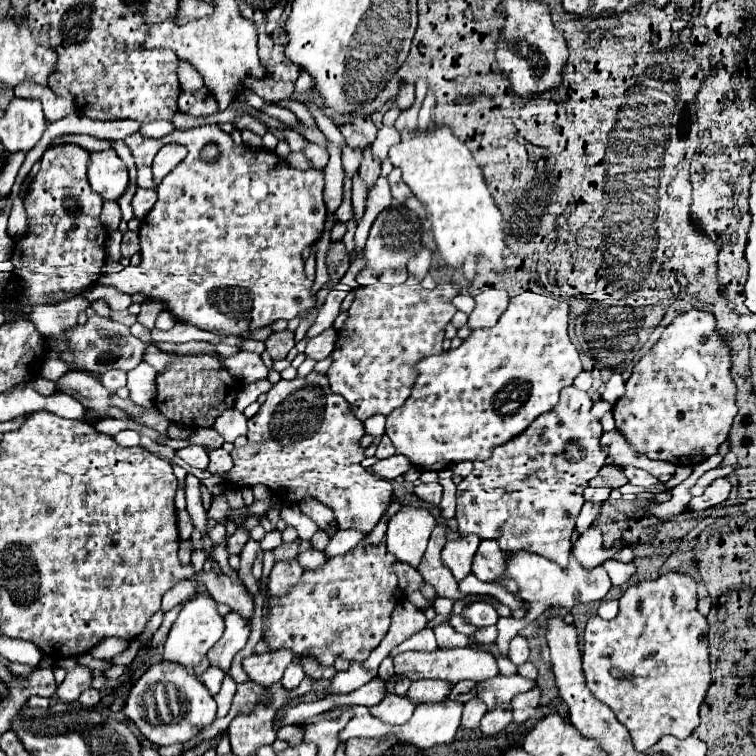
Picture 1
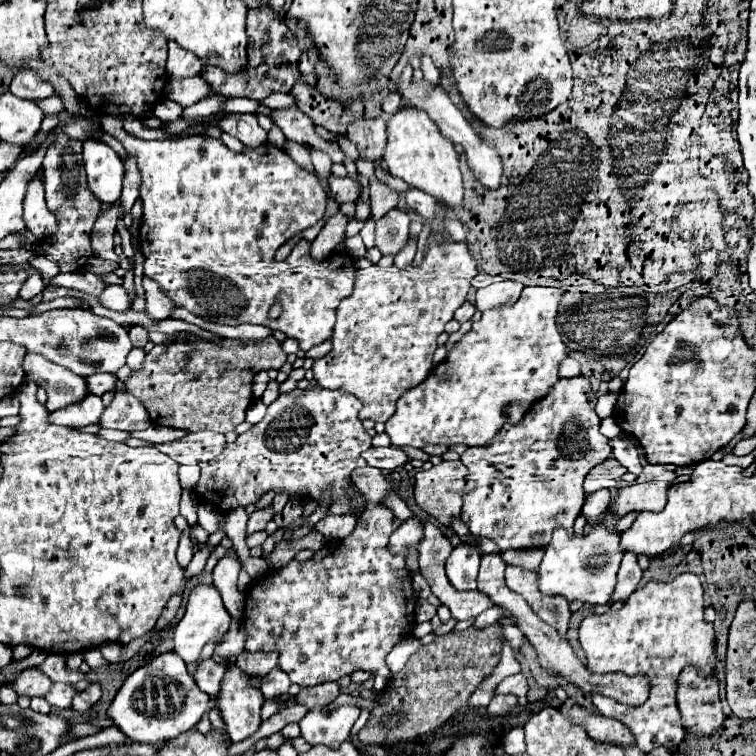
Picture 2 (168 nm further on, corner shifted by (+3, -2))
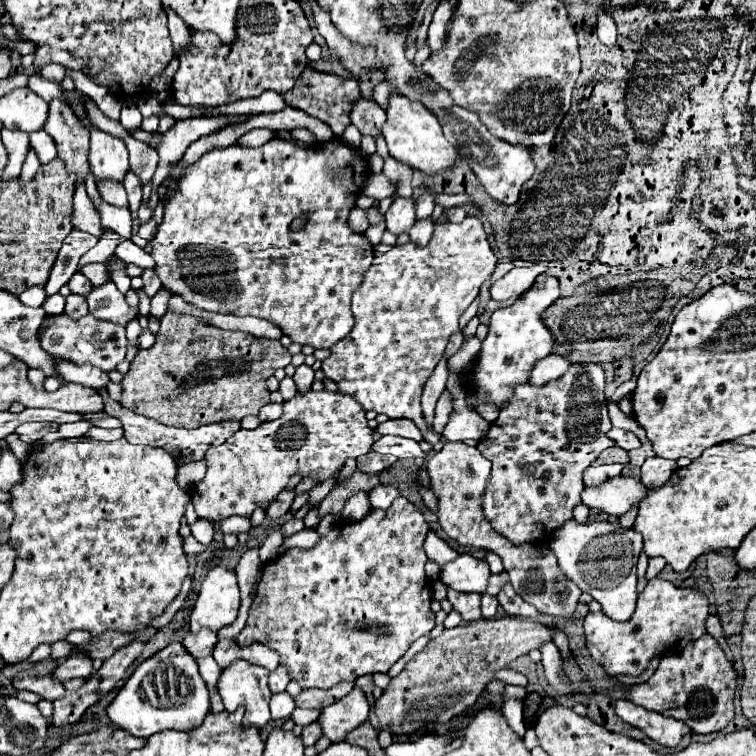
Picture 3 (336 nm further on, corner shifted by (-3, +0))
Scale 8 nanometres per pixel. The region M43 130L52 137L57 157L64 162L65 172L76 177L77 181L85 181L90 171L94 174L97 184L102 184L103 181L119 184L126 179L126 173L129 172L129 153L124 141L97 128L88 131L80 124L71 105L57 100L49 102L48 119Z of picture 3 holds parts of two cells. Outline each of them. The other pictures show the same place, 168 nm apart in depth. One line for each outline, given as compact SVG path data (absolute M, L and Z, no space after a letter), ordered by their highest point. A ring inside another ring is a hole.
M61 101L49 102L47 122L43 130L52 137L57 157L64 162L65 172L85 181L88 176L90 131L80 124L71 105Z
M97 128L90 131L87 159L89 170L94 174L97 184L102 184L103 181L123 183L126 179L126 173L129 172L129 153L124 141Z

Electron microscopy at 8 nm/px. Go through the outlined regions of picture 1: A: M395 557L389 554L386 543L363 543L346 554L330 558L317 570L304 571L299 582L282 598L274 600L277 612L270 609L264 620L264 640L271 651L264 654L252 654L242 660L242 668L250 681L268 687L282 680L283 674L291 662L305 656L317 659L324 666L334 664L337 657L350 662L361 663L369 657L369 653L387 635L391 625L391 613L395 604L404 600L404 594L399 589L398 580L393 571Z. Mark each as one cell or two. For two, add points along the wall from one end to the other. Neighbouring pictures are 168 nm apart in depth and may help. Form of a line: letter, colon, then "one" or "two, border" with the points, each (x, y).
A: two, border (271, 651), (284, 647), (296, 659)

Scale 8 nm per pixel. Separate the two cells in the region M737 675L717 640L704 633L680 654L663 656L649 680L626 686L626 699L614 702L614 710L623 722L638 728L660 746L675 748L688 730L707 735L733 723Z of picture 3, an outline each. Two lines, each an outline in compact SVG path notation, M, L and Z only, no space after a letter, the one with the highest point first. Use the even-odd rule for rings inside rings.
M704 633L704 637L687 644L680 654L663 656L649 680L626 686L625 698L645 710L683 720L688 730L707 735L733 723L737 675L717 640Z
M626 699L614 702L614 710L623 722L638 728L660 746L675 748L688 732L683 720L645 710Z

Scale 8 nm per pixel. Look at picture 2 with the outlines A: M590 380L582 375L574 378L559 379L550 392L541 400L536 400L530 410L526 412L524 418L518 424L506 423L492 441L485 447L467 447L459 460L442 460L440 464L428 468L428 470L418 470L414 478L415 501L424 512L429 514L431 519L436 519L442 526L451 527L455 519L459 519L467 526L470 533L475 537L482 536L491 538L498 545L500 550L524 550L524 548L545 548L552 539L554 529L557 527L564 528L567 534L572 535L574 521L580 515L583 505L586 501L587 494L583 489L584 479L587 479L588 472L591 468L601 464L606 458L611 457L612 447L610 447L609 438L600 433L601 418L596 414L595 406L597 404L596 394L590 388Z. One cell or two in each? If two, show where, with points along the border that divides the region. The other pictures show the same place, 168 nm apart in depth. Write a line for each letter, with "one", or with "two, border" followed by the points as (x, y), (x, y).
A: two, border (459, 460), (466, 466), (467, 472), (465, 475), (467, 489), (462, 497), (460, 519)

